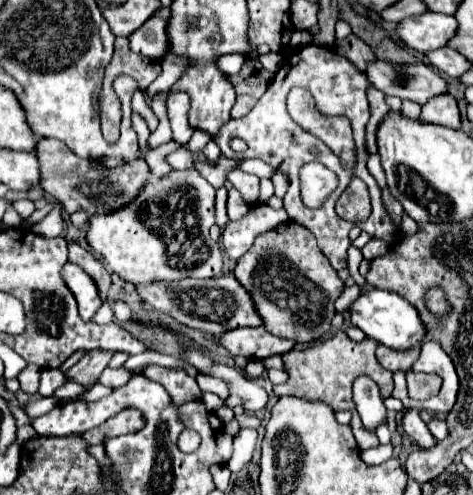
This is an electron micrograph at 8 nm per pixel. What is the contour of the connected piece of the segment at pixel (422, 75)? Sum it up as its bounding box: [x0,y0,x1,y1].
[366,59,446,105]

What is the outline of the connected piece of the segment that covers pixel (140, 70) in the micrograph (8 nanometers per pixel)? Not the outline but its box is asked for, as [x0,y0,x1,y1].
[104,39,160,91]

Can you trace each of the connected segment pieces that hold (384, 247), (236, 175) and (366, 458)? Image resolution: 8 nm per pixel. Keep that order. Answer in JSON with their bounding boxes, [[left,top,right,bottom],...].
[[362,239,388,259],[228,169,260,205],[361,445,393,466]]

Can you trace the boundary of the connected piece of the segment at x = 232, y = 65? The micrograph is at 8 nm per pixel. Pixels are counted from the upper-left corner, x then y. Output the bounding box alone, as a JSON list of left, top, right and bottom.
[218,54,246,75]

